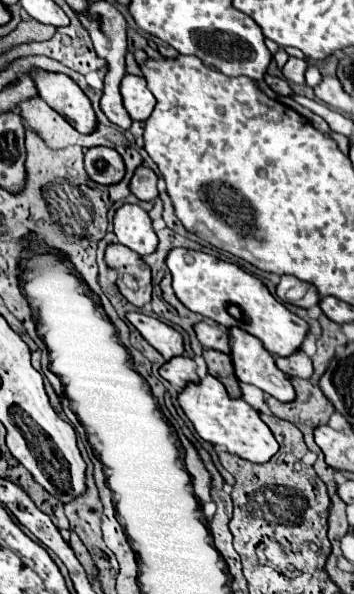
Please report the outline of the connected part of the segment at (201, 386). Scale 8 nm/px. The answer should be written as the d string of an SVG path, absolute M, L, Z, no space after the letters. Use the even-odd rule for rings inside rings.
M206 375L198 383L186 385L178 393L178 403L186 417L192 421L196 433L212 445L226 447L228 453L234 453L252 463L266 463L278 451L278 441L260 419L260 413L252 409L244 399L230 399L224 385L212 375Z

